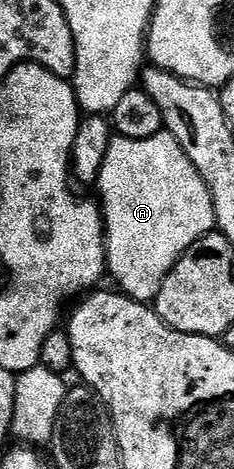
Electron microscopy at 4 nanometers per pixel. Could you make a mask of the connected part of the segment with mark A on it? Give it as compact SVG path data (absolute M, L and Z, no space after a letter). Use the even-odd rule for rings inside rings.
M164 132L145 140L112 137L109 152L105 152L105 164L97 183L98 190L110 277L115 277L119 285L116 287L135 302L154 303L157 292L161 292L161 284L165 284L165 276L169 276L177 260L181 260L181 256L194 242L216 229L215 209L209 188L197 168L193 168L181 144L172 134Z

